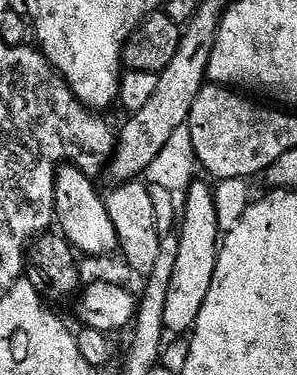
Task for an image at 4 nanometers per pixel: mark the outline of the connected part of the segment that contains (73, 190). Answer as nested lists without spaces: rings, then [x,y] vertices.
[[[74,165],[60,166],[55,176],[55,214],[58,226],[63,226],[62,236],[71,243],[76,252],[83,255],[107,255],[110,251],[120,250],[115,222],[113,217],[109,217],[104,196],[95,192],[95,182],[92,176],[86,175]]]

